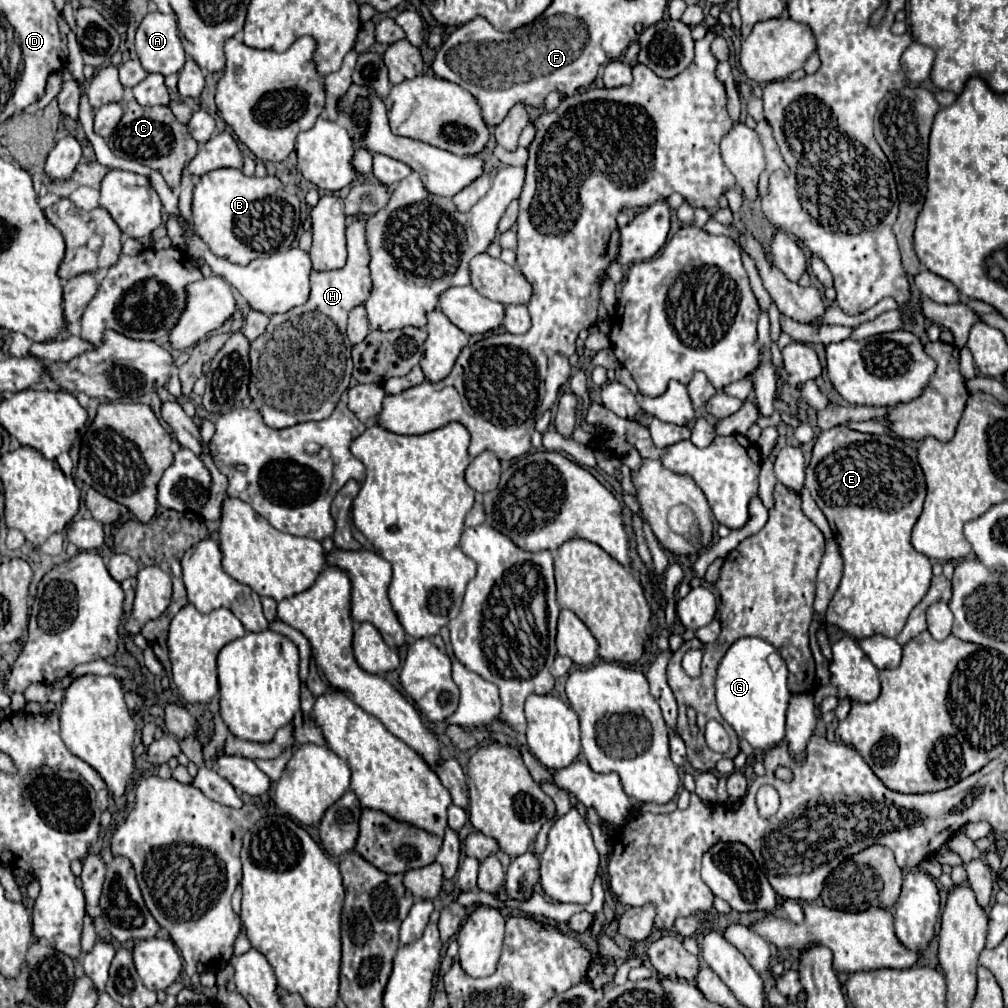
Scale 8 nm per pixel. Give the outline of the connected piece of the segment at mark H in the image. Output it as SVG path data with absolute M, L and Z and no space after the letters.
M364 220L346 228L348 260L340 270L310 274L310 298L286 314L270 318L268 328L250 344L250 396L264 422L272 428L288 428L308 420L324 420L332 414L352 378L352 344L346 336L348 312L364 304L372 290Z

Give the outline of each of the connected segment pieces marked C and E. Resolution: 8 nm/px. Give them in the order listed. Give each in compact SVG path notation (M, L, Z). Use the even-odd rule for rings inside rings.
M136 100L124 102L124 116L106 144L120 158L140 160L146 166L160 170L160 174L164 176L170 188L180 186L180 174L184 166L196 156L196 150L198 150L198 142L190 136L188 128L176 120L176 116L168 106L146 108L146 106L140 106Z
M846 426L822 430L814 444L812 460L806 468L806 488L824 516L834 522L840 556L844 556L842 582L826 612L828 622L854 638L868 638L876 634L896 638L904 628L910 610L928 592L932 580L930 560L916 552L910 544L910 532L922 512L926 496L926 484L916 460L916 450L908 442L890 434L870 436L852 432Z

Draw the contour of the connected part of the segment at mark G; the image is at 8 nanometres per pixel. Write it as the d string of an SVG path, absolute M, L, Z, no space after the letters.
M762 638L736 640L718 666L718 710L736 734L748 740L754 748L770 748L784 740L784 718L790 698L787 679L788 669L779 651Z

